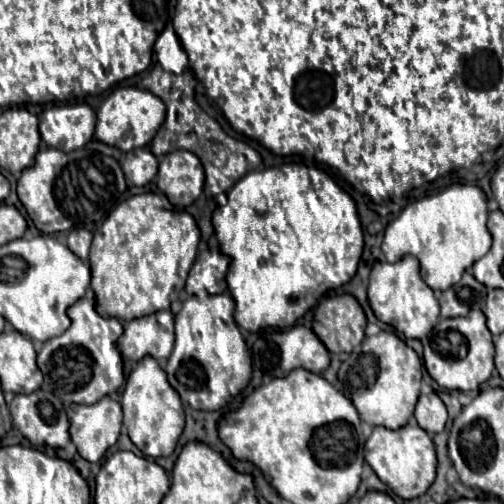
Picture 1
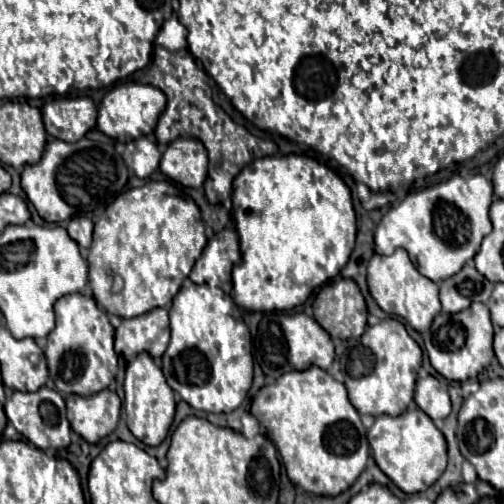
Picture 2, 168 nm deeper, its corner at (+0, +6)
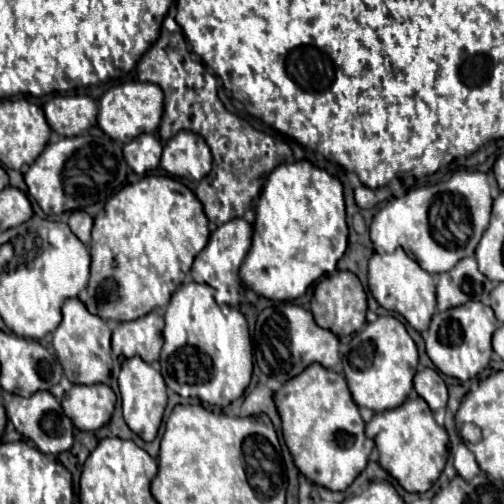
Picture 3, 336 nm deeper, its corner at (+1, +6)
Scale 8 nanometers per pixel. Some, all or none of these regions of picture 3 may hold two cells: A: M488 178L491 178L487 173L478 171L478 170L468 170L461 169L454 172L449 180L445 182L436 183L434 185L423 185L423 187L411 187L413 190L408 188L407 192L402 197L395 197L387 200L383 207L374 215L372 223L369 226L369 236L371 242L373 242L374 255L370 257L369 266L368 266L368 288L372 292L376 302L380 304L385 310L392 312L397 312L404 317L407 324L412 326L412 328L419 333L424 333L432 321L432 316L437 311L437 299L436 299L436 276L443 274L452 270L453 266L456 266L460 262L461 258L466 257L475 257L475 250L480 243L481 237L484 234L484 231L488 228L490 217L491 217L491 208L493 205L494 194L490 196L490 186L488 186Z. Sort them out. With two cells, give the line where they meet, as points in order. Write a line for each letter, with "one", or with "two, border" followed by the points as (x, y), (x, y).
A: two, border (375, 253), (390, 252), (400, 247), (420, 266), (435, 276)

